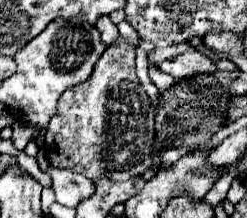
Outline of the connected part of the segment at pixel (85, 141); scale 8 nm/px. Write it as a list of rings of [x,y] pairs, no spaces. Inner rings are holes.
[[[120,36],[114,44],[106,48],[94,66],[90,78],[78,86],[72,86],[58,100],[58,114],[50,120],[46,132],[46,156],[52,166],[70,168],[84,174],[90,180],[100,176],[112,180],[128,180],[132,176],[144,174],[152,166],[152,142],[154,142],[154,108],[136,76],[136,50]]]

